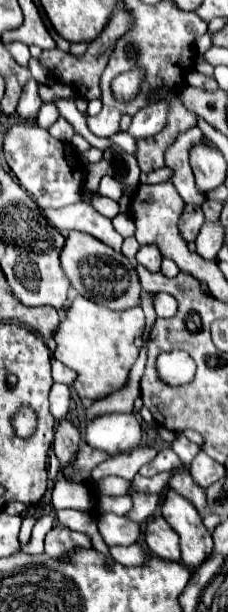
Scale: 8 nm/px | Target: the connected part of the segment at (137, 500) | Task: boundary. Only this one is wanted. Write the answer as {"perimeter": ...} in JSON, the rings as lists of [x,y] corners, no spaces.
{"perimeter":[[[131,482],[127,495],[133,498],[133,510],[129,514],[125,514],[125,518],[133,520],[133,522],[145,522],[149,516],[153,516],[162,496],[161,494],[135,492],[132,489]]]}

